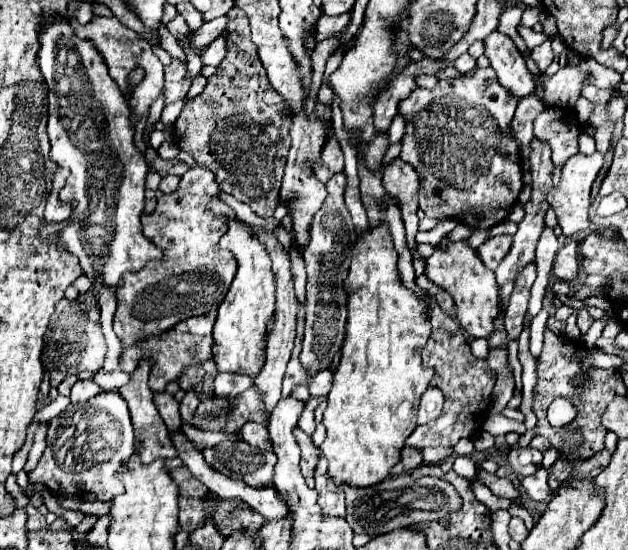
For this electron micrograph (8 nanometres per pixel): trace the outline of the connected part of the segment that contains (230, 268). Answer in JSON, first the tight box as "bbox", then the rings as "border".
{"bbox":[114,168,236,346],"border":[[[190,168],[182,178],[180,186],[172,194],[164,194],[158,198],[158,204],[152,214],[142,214],[144,236],[154,242],[162,250],[160,260],[150,260],[140,272],[126,272],[118,284],[118,306],[114,312],[114,332],[124,342],[124,346],[132,346],[136,342],[148,340],[150,336],[160,336],[170,330],[184,318],[192,318],[198,314],[206,314],[212,308],[218,308],[228,292],[228,286],[236,274],[236,258],[228,250],[218,246],[220,228],[226,220],[234,220],[234,210],[224,204],[220,198],[220,186],[216,176],[208,168]]]}

